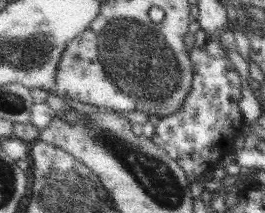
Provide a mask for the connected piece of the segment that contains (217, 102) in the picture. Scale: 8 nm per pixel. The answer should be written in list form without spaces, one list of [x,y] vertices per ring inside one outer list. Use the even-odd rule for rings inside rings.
[[[204,29],[196,34],[191,59],[195,65],[194,91],[179,113],[162,118],[153,140],[184,166],[193,182],[198,183],[204,173],[216,169],[218,163],[230,155],[238,137],[243,136],[246,119],[241,108],[244,79],[228,58],[223,45],[214,41]]]

